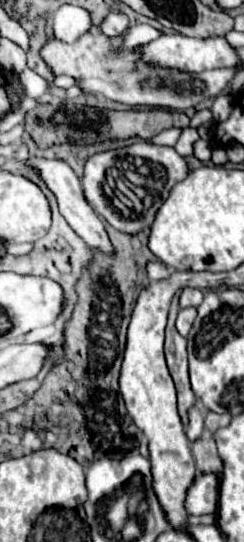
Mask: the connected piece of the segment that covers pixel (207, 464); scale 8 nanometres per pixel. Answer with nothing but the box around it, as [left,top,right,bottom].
[192,440,222,474]

